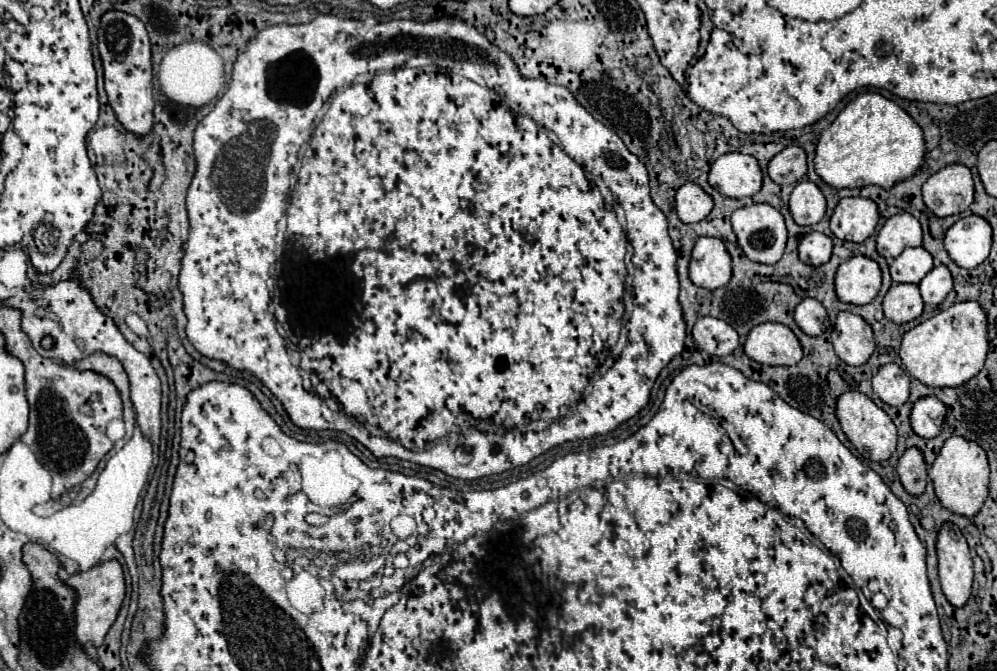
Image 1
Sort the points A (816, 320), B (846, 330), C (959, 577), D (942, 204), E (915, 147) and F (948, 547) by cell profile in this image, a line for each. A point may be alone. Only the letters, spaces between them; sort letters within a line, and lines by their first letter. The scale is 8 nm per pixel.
A
B
C F
D
E

